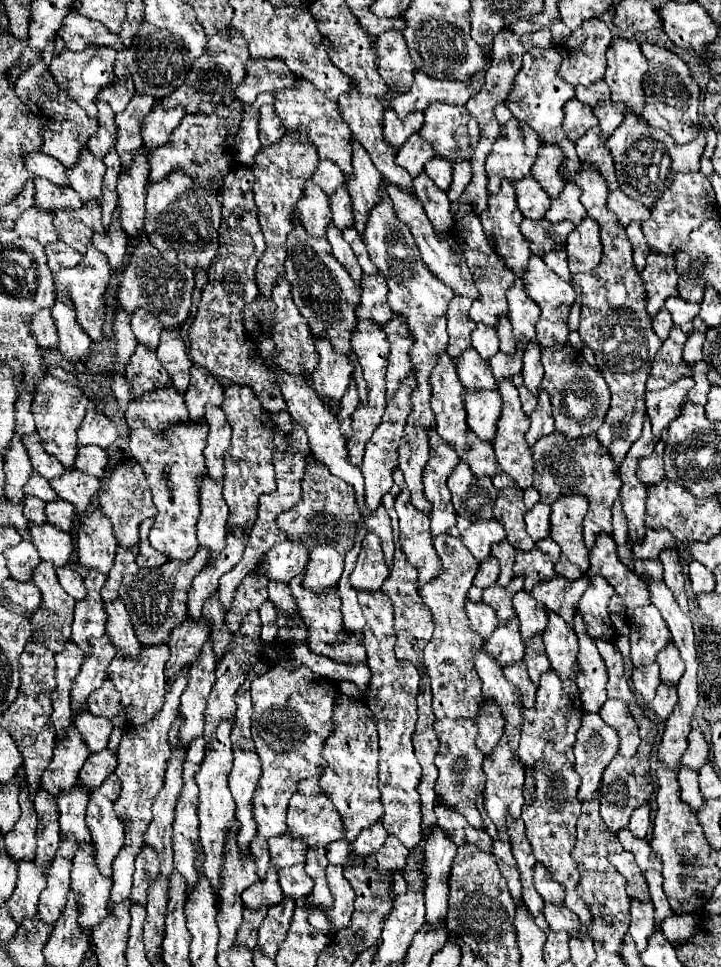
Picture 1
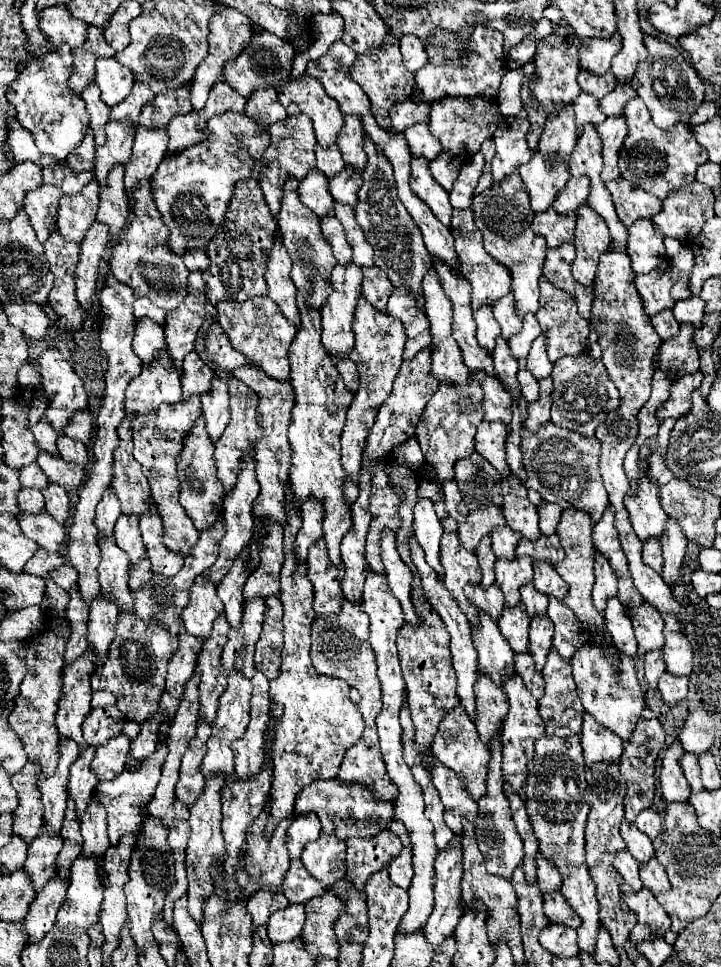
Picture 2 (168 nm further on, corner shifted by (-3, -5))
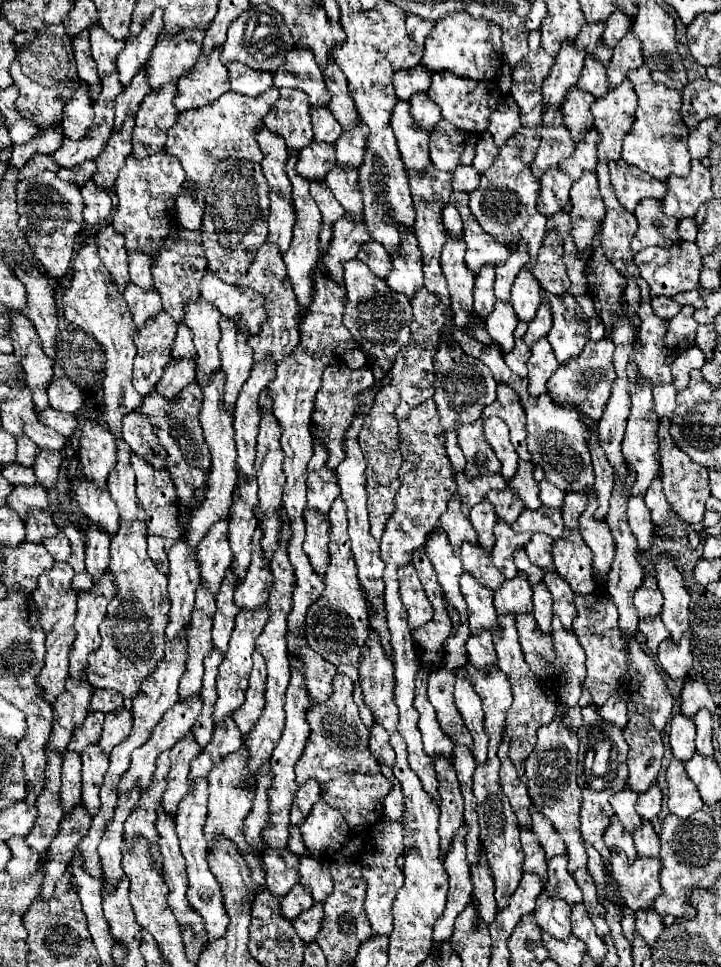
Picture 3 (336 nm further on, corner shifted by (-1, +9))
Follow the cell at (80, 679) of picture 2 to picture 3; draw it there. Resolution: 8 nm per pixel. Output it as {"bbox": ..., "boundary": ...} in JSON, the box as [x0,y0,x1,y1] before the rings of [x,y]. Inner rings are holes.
{"bbox":[70,574,116,680],"boundary":[[[106,574],[86,596],[78,598],[78,616],[74,622],[76,640],[70,650],[70,678],[82,680],[86,676],[88,654],[98,650],[100,632],[98,626],[106,616],[106,606],[114,598],[116,584],[110,574]]]}

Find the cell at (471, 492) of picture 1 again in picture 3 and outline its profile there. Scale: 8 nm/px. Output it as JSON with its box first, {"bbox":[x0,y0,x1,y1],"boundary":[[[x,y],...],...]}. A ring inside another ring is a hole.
{"bbox":[458,420,500,480],"boundary":[[[482,420],[474,424],[462,424],[458,430],[458,446],[466,458],[466,478],[472,480],[482,474],[500,474],[498,458],[494,456],[492,448],[486,444],[482,436]]]}

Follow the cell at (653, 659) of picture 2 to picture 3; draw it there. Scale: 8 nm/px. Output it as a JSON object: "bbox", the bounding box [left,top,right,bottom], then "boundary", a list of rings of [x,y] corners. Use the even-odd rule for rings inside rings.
{"bbox":[640,618,670,654],"boundary":[[[660,618],[654,620],[644,620],[640,622],[640,632],[646,636],[646,648],[650,654],[658,654],[658,646],[670,638],[670,632],[666,632],[666,626],[662,624]]]}

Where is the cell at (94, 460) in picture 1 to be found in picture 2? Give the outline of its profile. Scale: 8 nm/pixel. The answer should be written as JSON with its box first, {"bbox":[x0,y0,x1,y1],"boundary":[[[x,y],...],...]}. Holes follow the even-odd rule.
{"bbox":[58,436,90,466],"boundary":[[[68,436],[58,438],[58,454],[66,462],[74,462],[78,466],[86,466],[90,462],[90,456],[88,456],[88,450],[84,448],[84,444],[76,442],[76,440],[68,438]]]}

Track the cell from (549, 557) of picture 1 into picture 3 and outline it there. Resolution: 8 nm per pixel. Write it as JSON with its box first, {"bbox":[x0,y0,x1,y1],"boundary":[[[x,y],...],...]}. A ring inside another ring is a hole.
{"bbox":[512,506,564,540],"boundary":[[[540,506],[534,512],[522,510],[522,516],[512,524],[512,530],[514,532],[530,532],[530,534],[544,532],[552,540],[558,540],[564,534],[562,512],[556,508],[546,508],[546,506]]]}

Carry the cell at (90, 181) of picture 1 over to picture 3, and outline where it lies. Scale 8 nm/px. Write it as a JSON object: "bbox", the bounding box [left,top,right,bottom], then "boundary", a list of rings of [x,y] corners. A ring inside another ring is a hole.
{"bbox":[62,84,94,142],"boundary":[[[82,84],[82,88],[70,98],[70,104],[66,104],[66,124],[62,124],[66,138],[78,142],[86,136],[94,122],[94,110],[90,106],[90,96],[86,96],[86,86]]]}

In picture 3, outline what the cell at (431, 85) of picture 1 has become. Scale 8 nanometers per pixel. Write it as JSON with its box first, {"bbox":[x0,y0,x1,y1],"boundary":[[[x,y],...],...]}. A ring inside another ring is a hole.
{"bbox":[422,14,502,80],"boundary":[[[448,14],[436,22],[434,30],[424,42],[422,64],[428,72],[448,70],[460,78],[470,80],[494,80],[502,68],[502,28],[484,18],[472,18],[466,14]]]}

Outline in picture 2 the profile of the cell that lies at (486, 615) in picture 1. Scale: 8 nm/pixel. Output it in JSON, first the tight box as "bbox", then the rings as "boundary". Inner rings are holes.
{"bbox":[466,584,504,620],"boundary":[[[492,584],[488,590],[484,590],[482,586],[466,586],[466,594],[480,610],[488,612],[494,620],[500,618],[504,610],[504,594],[500,594],[500,588],[496,584]]]}

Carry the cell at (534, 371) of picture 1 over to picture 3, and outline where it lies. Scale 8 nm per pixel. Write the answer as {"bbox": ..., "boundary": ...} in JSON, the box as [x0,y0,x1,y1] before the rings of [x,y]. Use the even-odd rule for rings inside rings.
{"bbox":[524,304,552,346],"boundary":[[[540,304],[538,312],[536,312],[536,318],[528,324],[528,330],[526,330],[526,336],[524,336],[524,342],[528,346],[532,346],[536,340],[548,336],[552,328],[552,314],[550,314],[550,306],[548,304]]]}

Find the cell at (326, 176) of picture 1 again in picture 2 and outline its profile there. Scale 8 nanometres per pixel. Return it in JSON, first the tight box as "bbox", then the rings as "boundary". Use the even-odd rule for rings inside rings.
{"bbox":[316,144,344,178],"boundary":[[[316,144],[316,166],[322,170],[328,178],[336,176],[340,170],[344,170],[344,160],[340,154],[340,148],[336,144],[332,146],[320,146]]]}

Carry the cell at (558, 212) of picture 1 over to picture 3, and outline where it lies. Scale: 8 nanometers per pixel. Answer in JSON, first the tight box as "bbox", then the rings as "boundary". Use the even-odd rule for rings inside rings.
{"bbox":[558,128,598,180],"boundary":[[[592,128],[586,134],[586,138],[582,138],[576,144],[576,152],[572,154],[572,158],[562,160],[562,164],[558,164],[558,168],[562,172],[566,172],[572,180],[578,180],[586,172],[594,172],[596,164],[598,164],[598,160],[596,160],[596,144],[598,144],[598,134]]]}

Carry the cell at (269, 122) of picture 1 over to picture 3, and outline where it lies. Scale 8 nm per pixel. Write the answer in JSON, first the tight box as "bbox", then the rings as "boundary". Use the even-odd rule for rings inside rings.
{"bbox":[230,64,274,96],"boundary":[[[230,64],[230,88],[234,92],[242,92],[244,96],[260,96],[268,88],[274,86],[270,72],[258,72],[252,68],[246,68],[244,64]]]}

